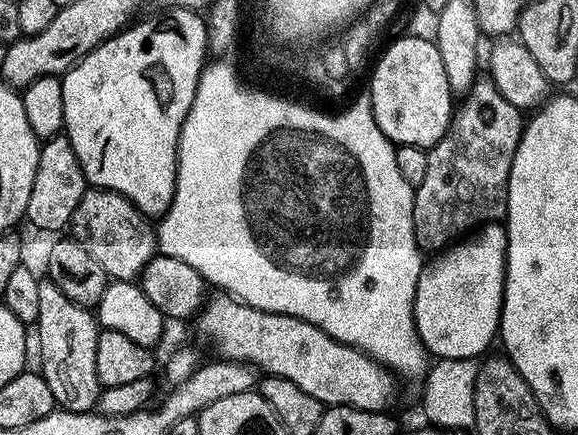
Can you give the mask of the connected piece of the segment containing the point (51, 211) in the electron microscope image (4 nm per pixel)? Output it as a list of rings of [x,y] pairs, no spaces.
[[[61,134],[58,136],[51,136],[50,139],[43,141],[40,146],[40,153],[38,154],[38,170],[34,174],[34,186],[30,186],[30,202],[26,202],[26,210],[24,211],[27,223],[32,223],[34,227],[41,228],[44,232],[56,232],[52,234],[60,234],[60,232],[69,227],[72,223],[72,215],[74,210],[78,208],[78,202],[82,202],[82,194],[86,190],[86,181],[84,179],[84,171],[78,162],[78,154],[74,154],[74,146],[69,142],[67,135]]]

